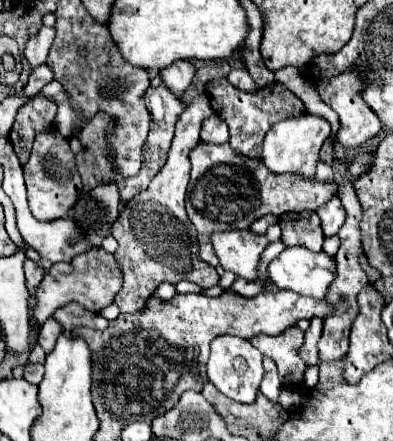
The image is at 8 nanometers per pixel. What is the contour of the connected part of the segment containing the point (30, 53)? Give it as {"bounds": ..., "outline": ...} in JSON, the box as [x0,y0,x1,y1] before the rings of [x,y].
{"bounds":[25,26,55,68],"outline":[[[43,26],[39,30],[37,36],[33,36],[29,42],[27,42],[27,48],[25,48],[25,56],[27,60],[31,62],[33,68],[41,66],[47,62],[47,56],[49,56],[49,50],[53,46],[53,40],[55,40],[55,28],[49,28],[49,26]]]}

